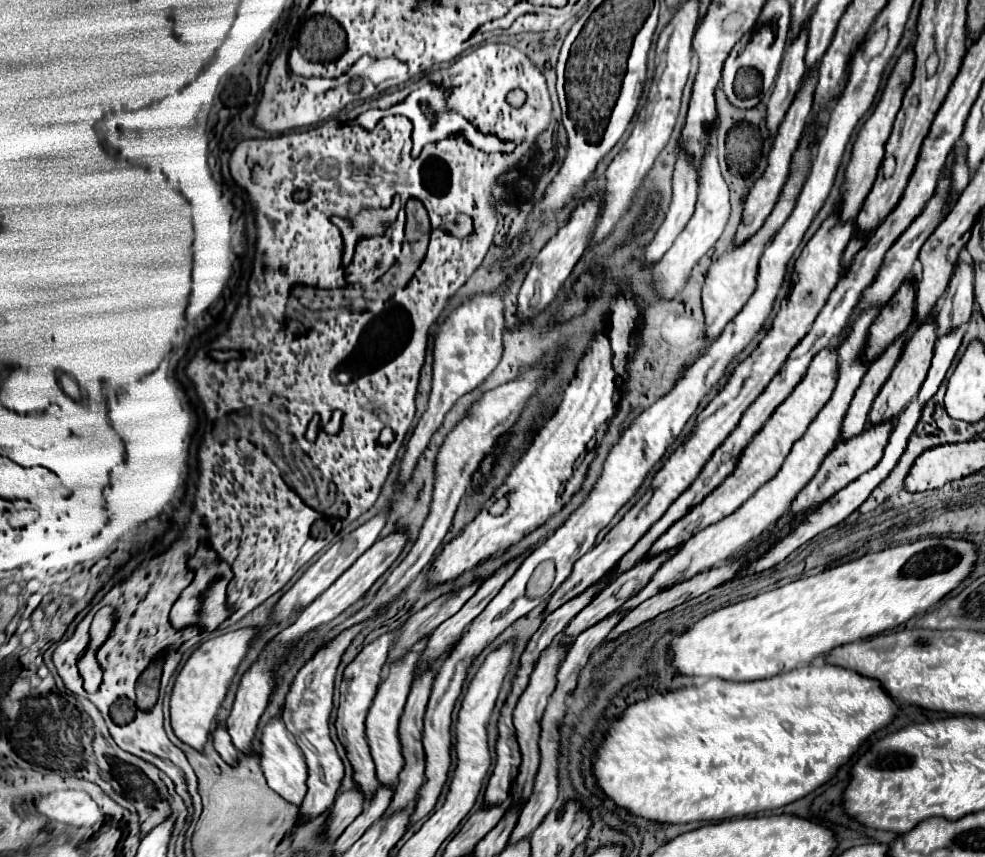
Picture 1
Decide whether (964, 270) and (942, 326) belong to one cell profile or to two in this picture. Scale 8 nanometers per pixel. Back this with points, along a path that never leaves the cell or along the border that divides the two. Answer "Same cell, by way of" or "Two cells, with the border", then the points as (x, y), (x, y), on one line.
Same cell, by way of (953, 287), (948, 304)

